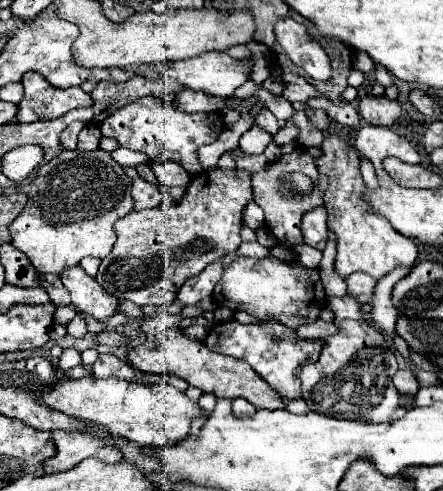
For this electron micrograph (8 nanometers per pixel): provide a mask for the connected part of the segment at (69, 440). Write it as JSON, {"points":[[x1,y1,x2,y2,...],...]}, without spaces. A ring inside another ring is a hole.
{"points":[[55,430,53,440,57,446,57,454,45,462,45,472,65,472,77,466,85,458,99,458,107,464,117,464,123,458,123,452,107,444,105,438,97,438,93,434,85,432,67,432,67,430]]}

